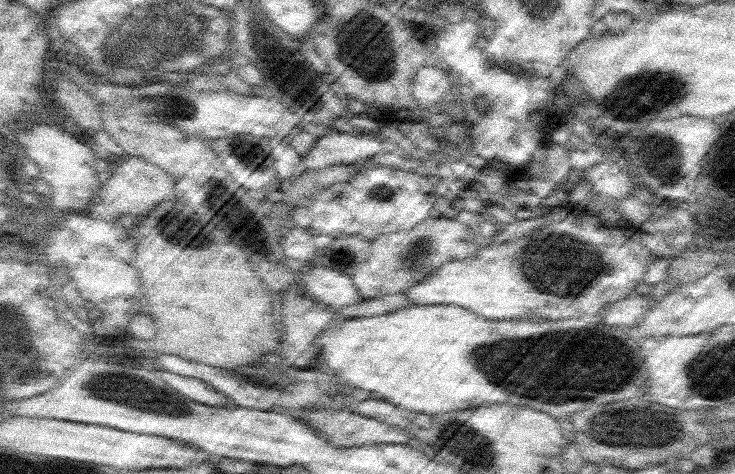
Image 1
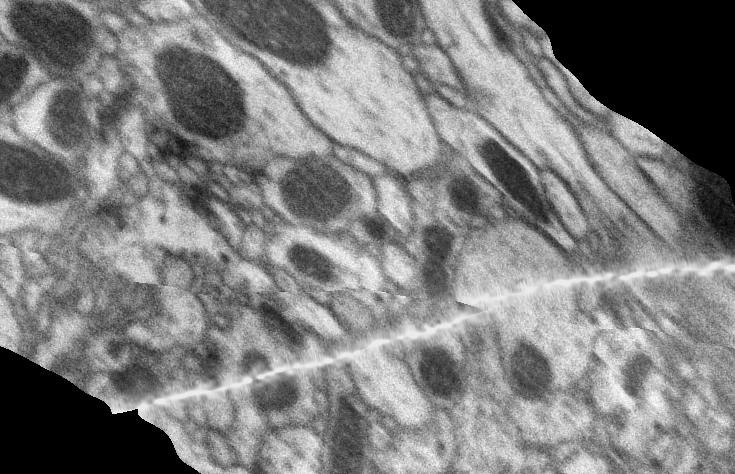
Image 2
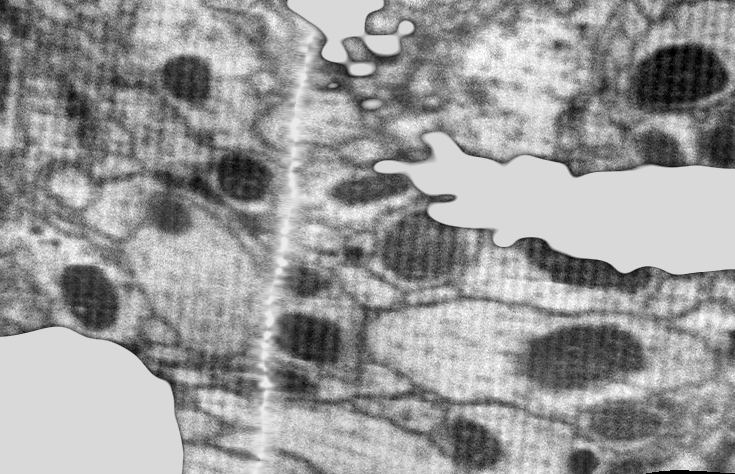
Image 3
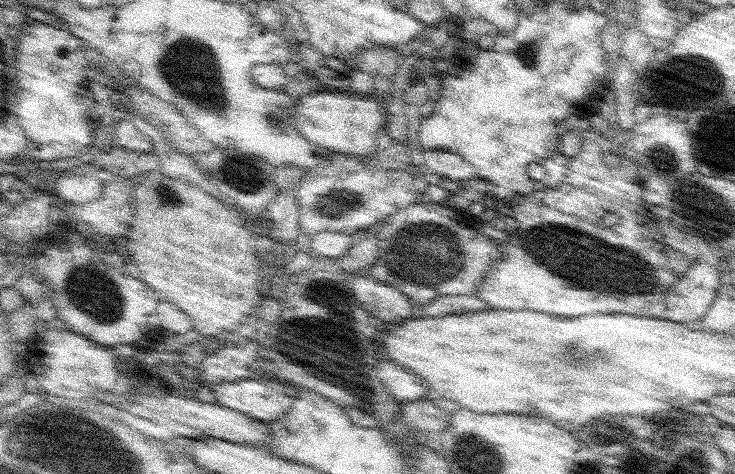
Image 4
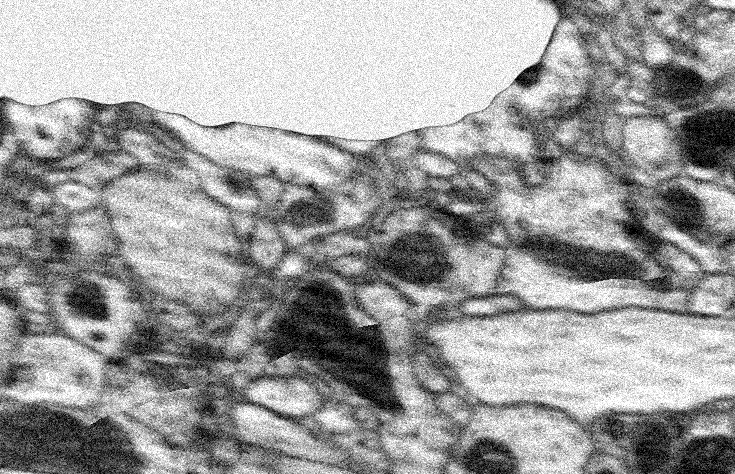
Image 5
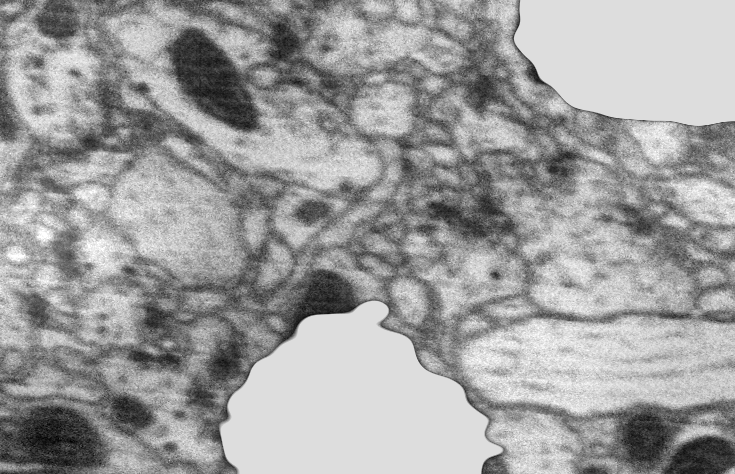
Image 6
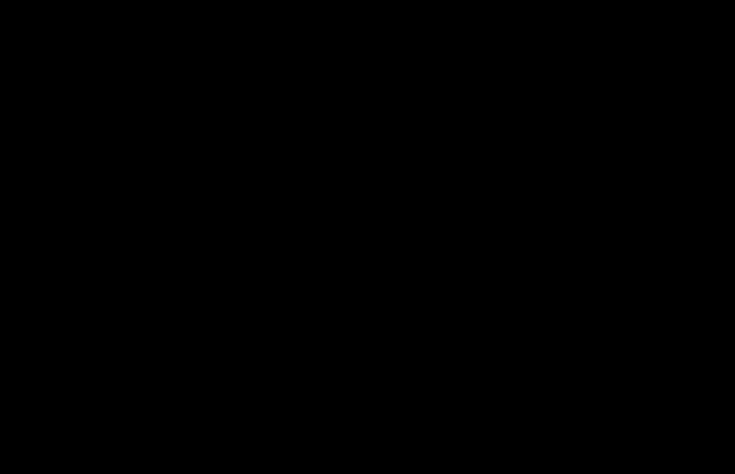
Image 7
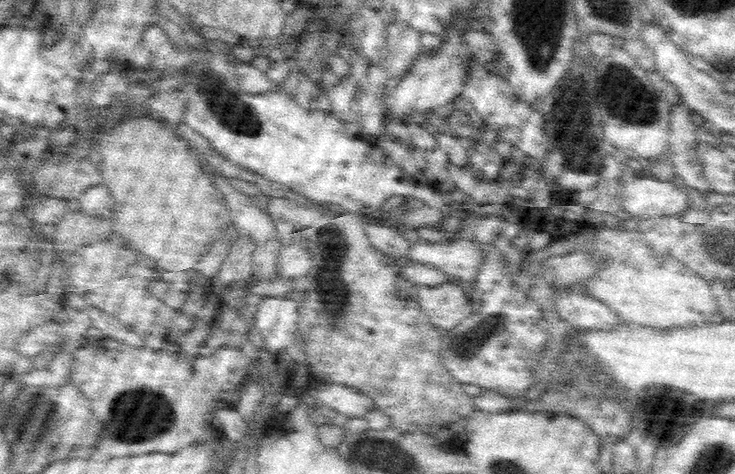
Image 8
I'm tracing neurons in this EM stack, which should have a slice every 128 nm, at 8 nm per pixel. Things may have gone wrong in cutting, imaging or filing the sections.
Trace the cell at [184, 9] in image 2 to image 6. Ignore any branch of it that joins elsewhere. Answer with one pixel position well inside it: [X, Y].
[724, 299]

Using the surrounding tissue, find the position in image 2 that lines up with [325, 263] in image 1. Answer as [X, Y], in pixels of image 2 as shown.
[395, 241]

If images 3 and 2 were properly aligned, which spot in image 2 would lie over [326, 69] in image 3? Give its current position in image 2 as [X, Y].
[324, 388]

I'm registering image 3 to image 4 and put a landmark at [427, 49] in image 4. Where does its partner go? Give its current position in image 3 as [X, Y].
[428, 40]

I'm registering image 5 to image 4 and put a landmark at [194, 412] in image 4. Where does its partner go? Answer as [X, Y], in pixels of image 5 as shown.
[206, 409]

